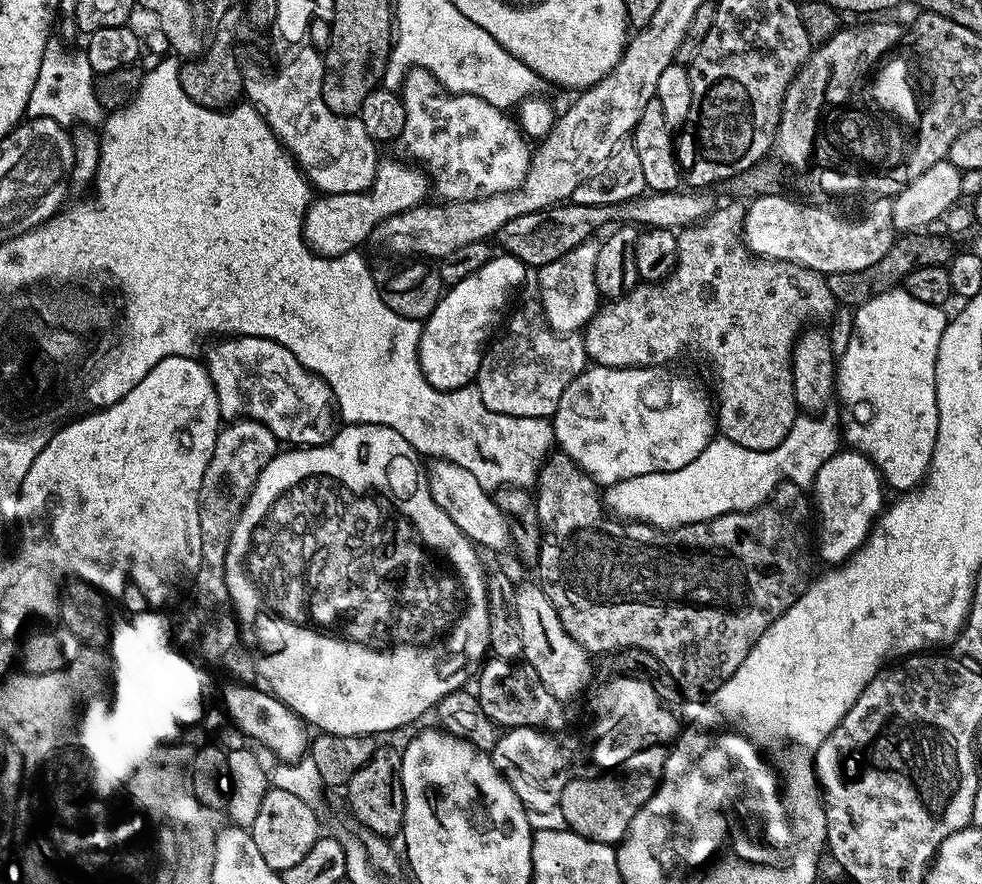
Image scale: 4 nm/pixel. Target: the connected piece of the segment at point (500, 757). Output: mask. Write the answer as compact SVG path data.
M510 728L503 734L497 735L491 745L490 755L494 766L510 782L514 794L518 794L518 798L525 808L531 811L541 812L557 807L562 790L568 785L568 781L573 779L572 752L559 740L560 738L559 735L549 734L536 728Z

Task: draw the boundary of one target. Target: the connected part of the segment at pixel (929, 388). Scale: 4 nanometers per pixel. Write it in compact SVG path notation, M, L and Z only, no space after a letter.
M902 286L870 298L860 305L851 317L852 333L846 350L839 353L836 365L834 392L840 395L842 440L849 449L861 452L871 460L883 483L889 489L897 488L903 494L915 490L928 475L928 467L934 454L934 442L938 438L938 402L936 401L936 359L938 342L950 316L939 304L918 302Z

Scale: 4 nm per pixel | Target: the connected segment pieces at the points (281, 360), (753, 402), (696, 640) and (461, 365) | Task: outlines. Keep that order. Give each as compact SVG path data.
M232 336L220 338L208 348L202 359L206 375L216 391L220 415L224 418L247 418L265 424L277 441L288 446L315 446L326 444L334 435L334 401L332 392L320 376L313 375L290 354L290 350L278 342L257 336Z
M728 204L725 208L717 207L711 215L699 224L691 228L683 229L677 235L678 258L676 268L667 280L659 284L637 283L632 291L627 292L620 300L613 300L605 303L597 311L596 316L589 322L587 328L583 329L582 335L586 354L593 365L601 364L607 368L654 368L657 366L668 366L671 360L676 360L684 351L689 348L700 356L708 356L712 363L712 376L716 379L716 402L714 398L714 424L719 435L723 439L734 442L738 446L746 446L750 450L768 452L776 448L786 438L791 430L793 422L798 415L798 405L794 394L794 382L792 381L792 350L796 345L796 338L802 327L808 322L811 316L824 316L831 308L837 307L836 300L830 294L830 286L827 279L821 273L804 268L800 264L790 264L785 260L766 260L753 256L742 245L742 225L744 222L745 205Z
M556 450L551 453L541 464L534 495L538 506L538 518L540 519L540 556L536 559L534 571L537 572L538 583L546 598L558 610L558 618L562 626L566 626L566 634L574 638L588 651L589 654L604 652L603 654L615 654L624 652L628 648L646 650L646 654L654 654L660 665L674 678L674 682L680 688L681 697L685 701L703 701L711 696L722 682L726 682L742 666L746 654L762 638L764 631L776 621L783 612L807 590L810 583L808 576L808 512L810 516L810 500L804 497L805 489L793 480L783 479L773 489L771 496L764 500L756 508L745 512L727 512L713 520L703 520L687 524L681 528L655 528L652 524L639 522L625 522L620 518L613 518L606 511L606 505L602 499L601 489L592 477L587 476L565 452Z
M496 254L486 266L451 285L441 295L438 306L423 321L420 330L420 369L430 386L439 392L453 392L456 388L467 388L475 381L485 345L501 323L500 311L509 307L508 295L523 282L524 272L526 265L518 258Z

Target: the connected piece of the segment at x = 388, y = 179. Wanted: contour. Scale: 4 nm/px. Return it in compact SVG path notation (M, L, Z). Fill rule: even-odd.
M381 159L376 166L376 177L364 191L317 195L304 213L304 241L308 243L309 248L319 256L341 256L347 252L357 251L361 247L360 243L367 236L371 237L383 220L425 203L427 196L424 195L430 192L429 177L415 163L407 163L403 164L400 160Z

